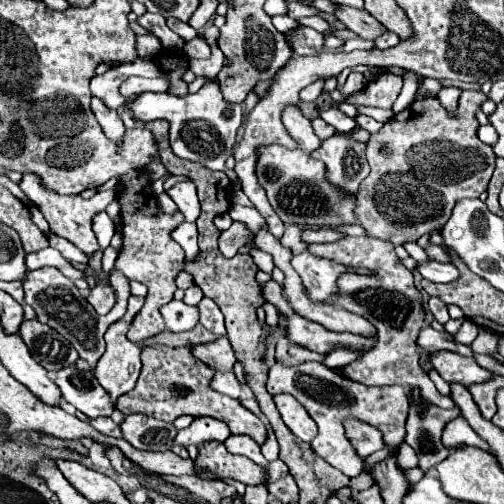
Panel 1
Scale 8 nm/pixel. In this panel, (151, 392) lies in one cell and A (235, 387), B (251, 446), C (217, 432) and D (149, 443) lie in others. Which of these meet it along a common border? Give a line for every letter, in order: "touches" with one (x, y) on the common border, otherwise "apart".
A: touches (219, 391)
B: touches (249, 436)
C: touches (218, 419)
D: touches (149, 415)

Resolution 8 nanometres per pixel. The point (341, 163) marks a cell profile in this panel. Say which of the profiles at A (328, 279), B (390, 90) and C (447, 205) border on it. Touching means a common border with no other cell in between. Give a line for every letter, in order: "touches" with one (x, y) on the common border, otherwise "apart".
A: apart
B: apart
C: touches (368, 165)

